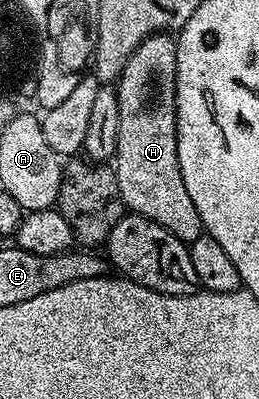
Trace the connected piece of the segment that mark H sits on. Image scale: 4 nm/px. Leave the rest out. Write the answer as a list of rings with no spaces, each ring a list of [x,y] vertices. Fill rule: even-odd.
[[[156,33],[144,39],[132,51],[132,55],[122,68],[122,76],[116,82],[118,106],[120,107],[120,131],[116,151],[112,158],[112,168],[122,196],[123,206],[131,213],[139,213],[144,219],[152,219],[152,223],[160,223],[176,239],[187,243],[203,236],[202,220],[196,212],[192,198],[188,196],[188,187],[184,187],[184,179],[180,175],[180,163],[176,151],[176,135],[174,134],[174,46],[173,36]]]

